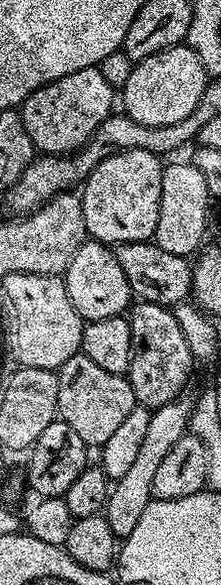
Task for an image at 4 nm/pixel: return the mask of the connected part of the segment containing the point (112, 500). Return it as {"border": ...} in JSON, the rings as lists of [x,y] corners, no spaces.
{"border":[[[185,400],[172,401],[150,412],[147,432],[131,468],[112,482],[103,515],[107,523],[111,523],[111,531],[119,539],[131,535],[131,531],[139,523],[139,518],[143,516],[147,503],[154,500],[153,484],[155,474],[159,472],[159,463],[163,463],[167,451],[171,451],[171,447],[175,447],[175,443],[179,443],[179,439],[183,439],[189,433],[189,416],[193,410],[193,401]]]}

